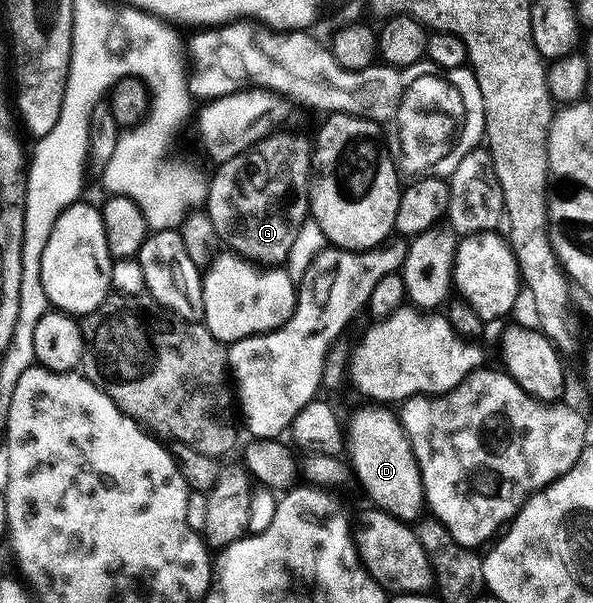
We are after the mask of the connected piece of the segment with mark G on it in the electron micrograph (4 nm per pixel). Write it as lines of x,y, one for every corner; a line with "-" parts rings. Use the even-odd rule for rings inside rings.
288,129
266,135
240,155
218,164
215,176
207,184
205,214
213,221
217,237
224,248
263,269
275,269
286,264
298,230
309,219
309,184
313,143
303,135
293,135

